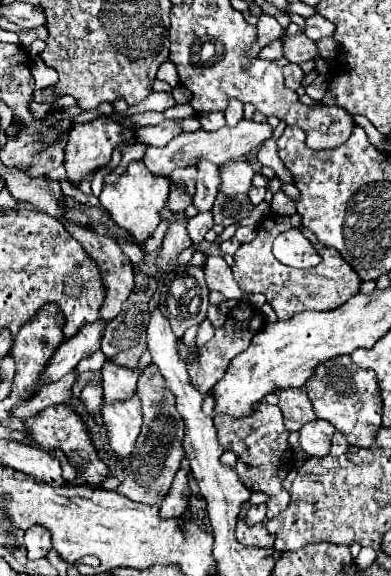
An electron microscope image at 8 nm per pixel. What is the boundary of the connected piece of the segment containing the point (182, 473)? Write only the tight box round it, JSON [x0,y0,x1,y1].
[160,457,190,519]

